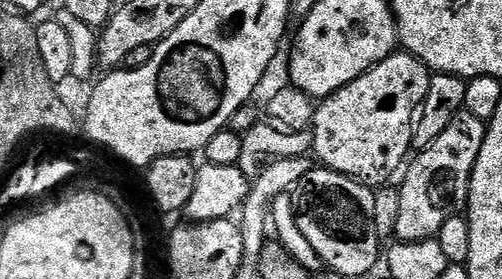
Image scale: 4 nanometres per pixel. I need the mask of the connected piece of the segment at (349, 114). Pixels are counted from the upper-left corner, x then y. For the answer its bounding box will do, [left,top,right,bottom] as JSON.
[313,50,432,186]

